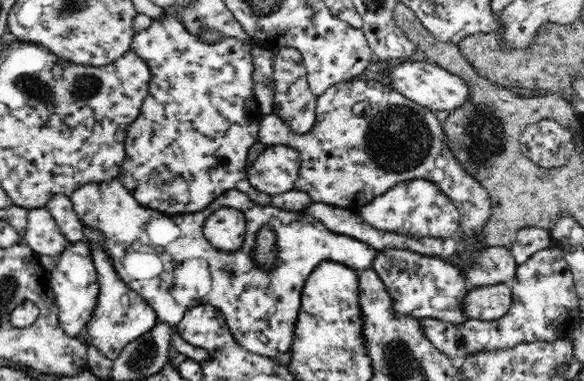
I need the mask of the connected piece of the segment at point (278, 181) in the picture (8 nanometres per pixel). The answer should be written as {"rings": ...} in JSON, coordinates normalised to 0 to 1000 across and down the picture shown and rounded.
{"rings":[[[486,381],[457,383],[425,441],[432,493],[455,512],[481,512],[505,493],[514,446],[507,391]]]}

